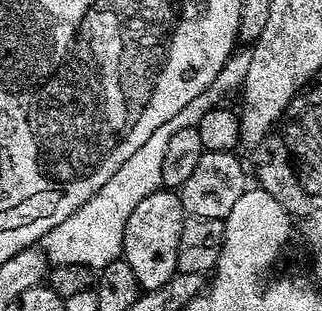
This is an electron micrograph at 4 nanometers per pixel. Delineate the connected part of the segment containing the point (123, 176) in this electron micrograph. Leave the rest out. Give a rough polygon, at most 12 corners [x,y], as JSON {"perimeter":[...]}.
{"perimeter":[[235,49],[92,199],[38,243],[49,265],[99,270],[122,254],[137,204],[163,189],[168,143],[241,89]]}

